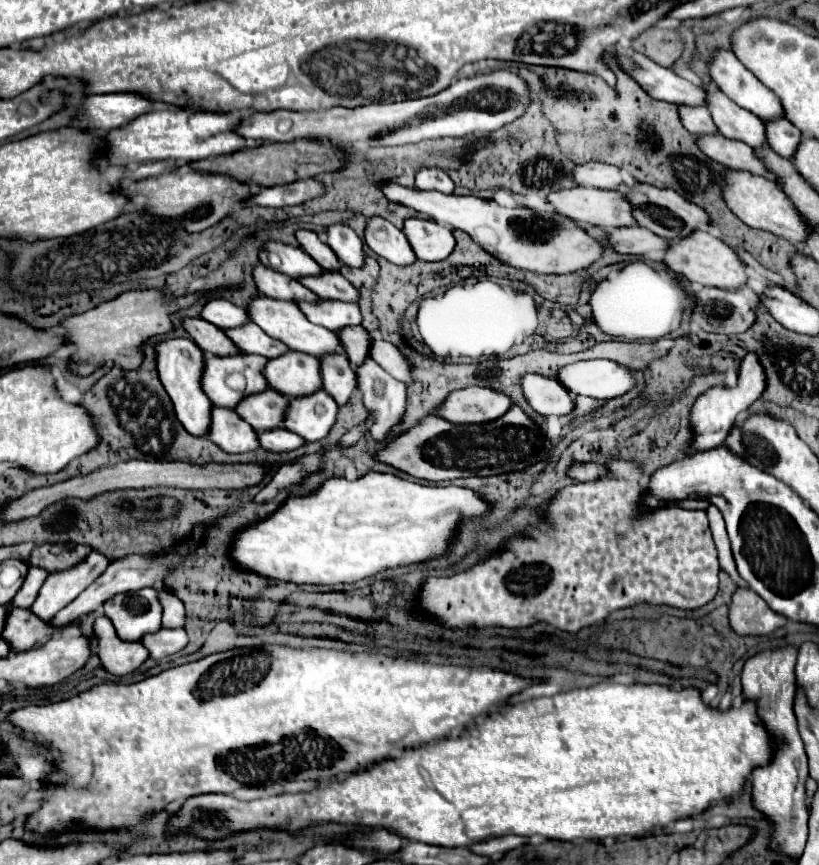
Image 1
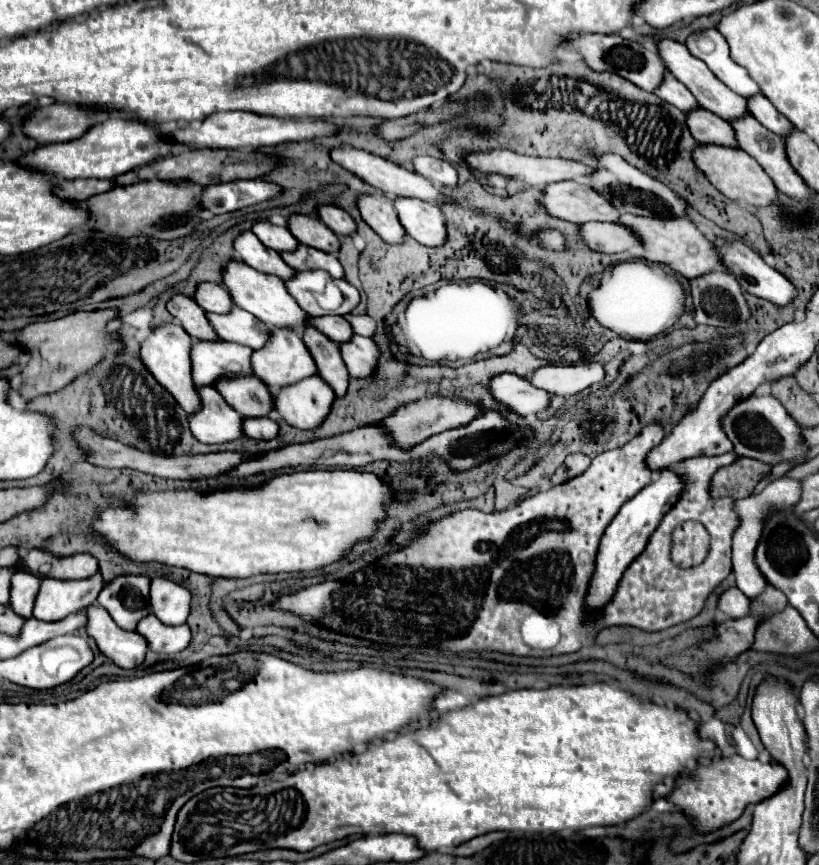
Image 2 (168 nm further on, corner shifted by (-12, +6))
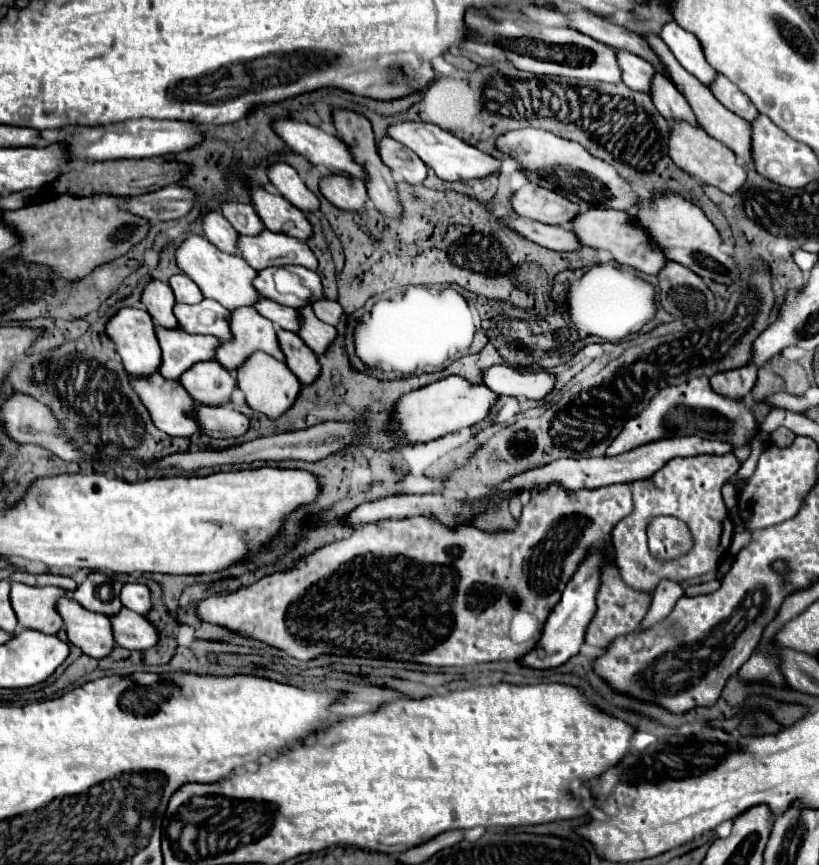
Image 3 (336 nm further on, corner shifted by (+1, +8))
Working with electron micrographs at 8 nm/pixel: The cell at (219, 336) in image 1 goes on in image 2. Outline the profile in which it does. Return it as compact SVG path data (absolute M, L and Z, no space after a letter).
M174 294L168 304L166 304L168 312L178 318L182 322L182 328L194 338L194 340L216 340L216 332L212 330L212 326L208 324L204 310L190 298L184 294Z

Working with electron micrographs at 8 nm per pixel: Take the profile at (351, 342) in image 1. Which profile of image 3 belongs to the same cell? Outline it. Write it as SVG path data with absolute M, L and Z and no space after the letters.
M263 298L261 306L255 306L255 310L259 310L259 314L269 318L273 324L277 324L283 330L299 332L299 328L301 328L301 314L295 308L287 308L287 306L281 306L277 302Z

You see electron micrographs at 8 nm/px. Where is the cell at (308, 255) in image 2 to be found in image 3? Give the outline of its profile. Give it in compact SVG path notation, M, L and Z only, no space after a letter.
M263 230L259 236L241 236L239 250L243 250L241 256L255 270L289 264L301 264L309 270L317 270L319 266L313 250L305 242L269 230Z

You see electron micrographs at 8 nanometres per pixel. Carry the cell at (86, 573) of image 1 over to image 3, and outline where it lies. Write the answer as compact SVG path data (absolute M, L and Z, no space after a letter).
M11 582L11 604L17 614L19 626L39 630L43 634L57 634L63 618L57 612L57 602L69 598L67 590L57 586L27 586Z

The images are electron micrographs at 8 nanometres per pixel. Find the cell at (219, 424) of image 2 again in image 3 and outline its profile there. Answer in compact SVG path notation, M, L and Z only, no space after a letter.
M153 374L151 378L133 378L131 384L133 384L135 392L139 394L139 398L143 398L143 404L147 406L147 410L151 410L151 418L153 418L155 426L159 426L159 430L167 432L169 436L183 436L183 438L201 434L199 420L191 416L191 412L197 408L197 404L191 398L191 394L187 394L187 390L181 386L181 382L167 380L161 374Z

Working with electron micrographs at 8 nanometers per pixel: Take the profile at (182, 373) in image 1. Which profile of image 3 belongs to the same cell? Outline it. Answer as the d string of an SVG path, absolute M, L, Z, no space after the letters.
M123 308L119 310L107 324L107 334L109 338L113 338L117 352L123 360L123 366L127 370L129 376L133 378L147 378L155 372L159 372L161 366L161 346L159 340L155 336L155 322L149 316L147 310L139 310L139 308Z

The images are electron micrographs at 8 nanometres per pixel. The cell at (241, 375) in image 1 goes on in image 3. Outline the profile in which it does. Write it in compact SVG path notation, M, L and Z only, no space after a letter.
M157 326L157 338L163 350L163 366L159 368L159 374L171 380L177 380L183 370L195 362L215 360L215 352L219 348L219 340L215 336L187 334L179 328L167 330Z

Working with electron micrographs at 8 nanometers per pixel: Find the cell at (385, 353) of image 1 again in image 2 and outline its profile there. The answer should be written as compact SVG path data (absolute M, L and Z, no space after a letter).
M344 314L344 318L348 320L348 324L352 324L352 330L354 330L356 334L368 336L368 338L374 336L374 332L376 332L376 322L374 322L368 314L360 314L360 316L356 316L356 314Z

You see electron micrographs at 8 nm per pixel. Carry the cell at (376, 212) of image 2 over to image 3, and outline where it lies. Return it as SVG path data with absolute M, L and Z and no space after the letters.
M327 176L321 178L321 194L335 204L341 210L349 210L349 212L359 212L365 210L367 206L367 188L363 182L355 180L355 178L347 178L347 176Z

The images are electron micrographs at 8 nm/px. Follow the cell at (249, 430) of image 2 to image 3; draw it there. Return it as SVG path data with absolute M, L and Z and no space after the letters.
M199 406L193 414L211 438L239 438L249 430L249 418L231 406Z

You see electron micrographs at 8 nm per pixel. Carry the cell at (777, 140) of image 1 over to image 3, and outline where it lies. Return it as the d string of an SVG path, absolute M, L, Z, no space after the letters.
M719 74L719 78L715 80L715 86L711 86L711 92L725 108L729 108L737 116L745 118L747 122L753 122L755 118L759 118L759 110L755 110L753 102L725 76Z

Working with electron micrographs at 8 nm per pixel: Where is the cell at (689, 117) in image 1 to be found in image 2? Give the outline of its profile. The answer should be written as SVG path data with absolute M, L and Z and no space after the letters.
M668 70L664 72L664 80L660 82L660 86L654 90L656 96L660 96L662 100L666 100L668 104L680 108L682 112L690 112L694 108L698 108L698 102L694 100L694 96L688 92L688 88L684 88L684 84L680 84Z

